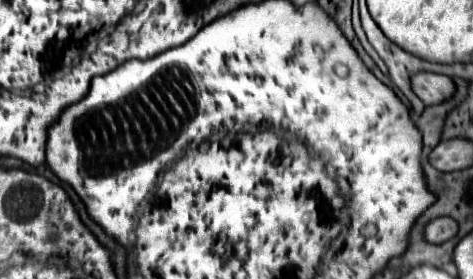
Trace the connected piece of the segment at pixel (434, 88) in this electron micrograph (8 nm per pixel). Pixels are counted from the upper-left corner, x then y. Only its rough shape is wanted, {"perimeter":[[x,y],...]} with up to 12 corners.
{"perimeter":[[418,72],[412,90],[426,106],[452,98],[448,76]]}

